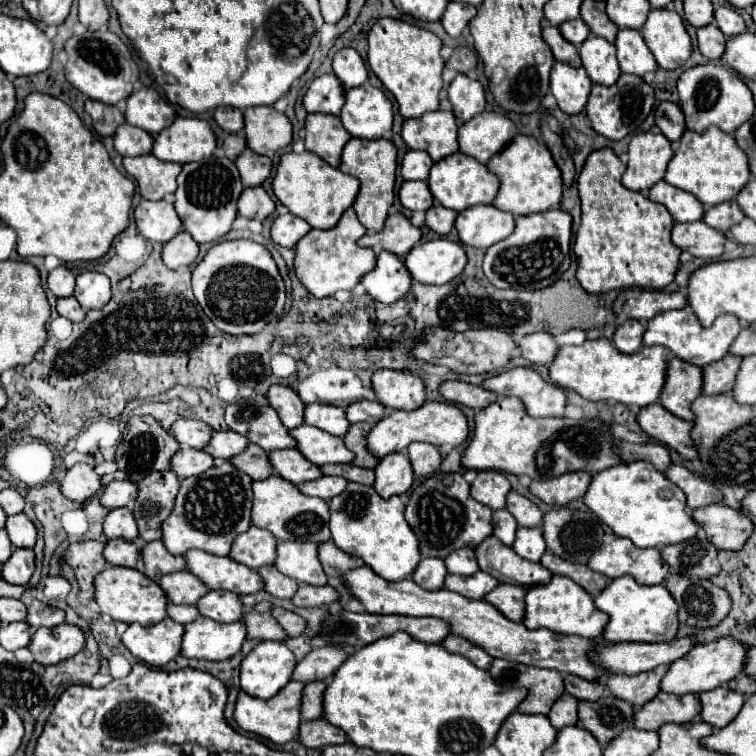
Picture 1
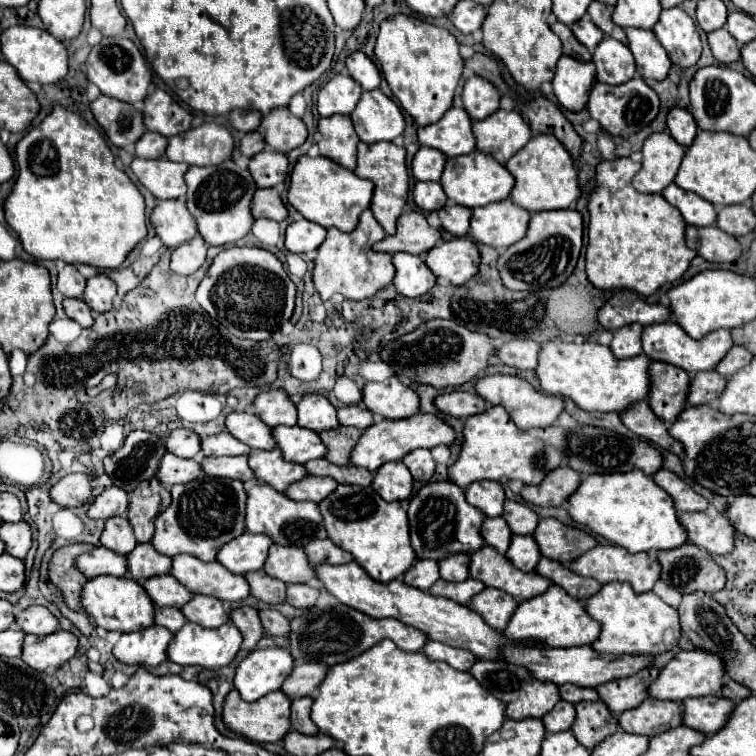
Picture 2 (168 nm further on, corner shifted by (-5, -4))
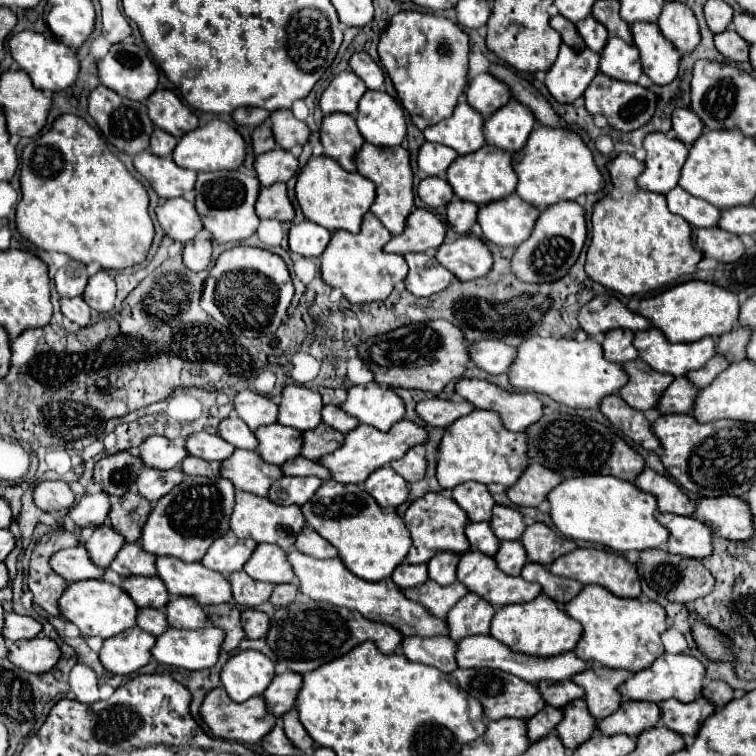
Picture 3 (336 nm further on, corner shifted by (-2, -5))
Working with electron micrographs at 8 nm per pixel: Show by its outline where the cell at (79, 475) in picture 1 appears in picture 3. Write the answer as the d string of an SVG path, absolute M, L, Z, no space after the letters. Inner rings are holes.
M62 480L40 482L34 490L34 500L44 512L56 512L62 508L72 508L76 494L72 492L70 484Z

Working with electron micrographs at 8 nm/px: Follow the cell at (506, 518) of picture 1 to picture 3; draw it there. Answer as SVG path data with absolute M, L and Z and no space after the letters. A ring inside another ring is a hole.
M470 522L466 526L466 536L468 536L472 548L476 548L488 556L494 556L498 552L500 540L496 538L496 534L492 532L488 522L476 522L476 524Z

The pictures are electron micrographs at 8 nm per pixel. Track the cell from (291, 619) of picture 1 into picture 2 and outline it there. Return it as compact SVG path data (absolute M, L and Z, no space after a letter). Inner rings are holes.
M261 609L259 619L267 635L287 635L289 633L289 619L283 617L275 609Z

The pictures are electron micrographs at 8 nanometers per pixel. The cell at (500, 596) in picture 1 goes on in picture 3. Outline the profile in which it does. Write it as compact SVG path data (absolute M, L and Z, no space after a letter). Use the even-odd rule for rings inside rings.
M468 592L448 612L446 620L448 620L450 630L454 632L452 638L458 642L464 636L468 636L462 632L486 632L486 634L490 634L490 622L492 622L494 614L496 614L496 608L488 600L480 598L474 592Z

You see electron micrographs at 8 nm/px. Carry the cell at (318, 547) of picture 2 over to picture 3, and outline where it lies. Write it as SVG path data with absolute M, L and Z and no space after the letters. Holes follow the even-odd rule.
M306 528L298 538L296 538L296 550L302 554L308 554L312 558L336 558L338 552L332 548L330 542L320 538L312 528Z

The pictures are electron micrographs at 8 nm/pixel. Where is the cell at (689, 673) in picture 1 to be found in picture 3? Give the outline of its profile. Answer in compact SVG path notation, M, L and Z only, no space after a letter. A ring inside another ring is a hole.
M664 652L660 658L656 658L656 662L652 666L636 672L632 676L632 680L626 680L620 688L620 692L626 700L646 700L646 702L654 702L654 704L662 704L668 698L676 698L680 702L694 702L696 698L702 696L704 678L706 678L706 670L698 658L686 656L686 654Z

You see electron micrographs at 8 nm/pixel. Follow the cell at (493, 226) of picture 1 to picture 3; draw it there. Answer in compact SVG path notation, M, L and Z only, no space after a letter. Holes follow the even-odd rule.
M510 194L500 202L480 206L478 224L482 228L482 240L516 248L530 236L538 214L540 212L536 208L528 206L516 194Z

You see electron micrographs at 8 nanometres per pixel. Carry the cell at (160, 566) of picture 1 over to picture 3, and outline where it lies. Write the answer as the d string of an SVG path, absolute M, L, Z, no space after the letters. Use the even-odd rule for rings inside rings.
M138 542L124 544L114 562L110 564L114 572L120 576L154 576L156 574L156 556L148 554Z

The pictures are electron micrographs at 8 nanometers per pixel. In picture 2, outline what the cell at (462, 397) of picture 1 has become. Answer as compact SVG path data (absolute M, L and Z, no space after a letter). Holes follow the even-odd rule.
M465 391L443 393L443 395L435 397L433 403L441 413L459 417L459 419L467 419L471 415L485 411L485 401L477 393L465 393Z

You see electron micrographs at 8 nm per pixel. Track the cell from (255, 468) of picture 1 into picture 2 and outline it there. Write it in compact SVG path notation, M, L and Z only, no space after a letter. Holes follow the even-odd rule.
M247 455L241 457L203 457L201 469L213 477L229 477L239 481L249 481L255 475L247 465Z

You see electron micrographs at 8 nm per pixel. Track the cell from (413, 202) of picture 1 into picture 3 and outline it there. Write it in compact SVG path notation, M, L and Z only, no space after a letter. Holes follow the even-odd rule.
M424 178L418 186L418 196L428 208L440 208L452 200L452 190L442 178Z

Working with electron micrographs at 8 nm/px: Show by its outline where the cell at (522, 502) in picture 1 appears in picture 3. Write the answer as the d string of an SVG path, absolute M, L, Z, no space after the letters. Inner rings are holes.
M496 504L492 510L490 526L500 540L518 540L526 530L524 516L516 508Z

